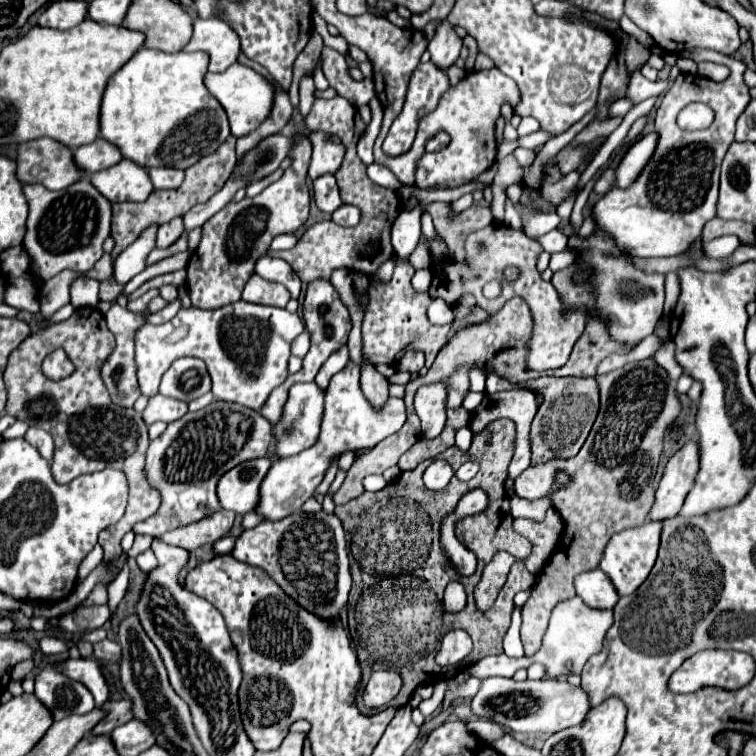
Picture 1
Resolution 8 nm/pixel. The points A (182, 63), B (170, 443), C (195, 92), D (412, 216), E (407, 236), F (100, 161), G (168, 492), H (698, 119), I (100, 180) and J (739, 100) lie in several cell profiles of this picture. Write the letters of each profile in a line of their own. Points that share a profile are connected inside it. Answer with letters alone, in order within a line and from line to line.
A C
B G
D E
F
H
I
J

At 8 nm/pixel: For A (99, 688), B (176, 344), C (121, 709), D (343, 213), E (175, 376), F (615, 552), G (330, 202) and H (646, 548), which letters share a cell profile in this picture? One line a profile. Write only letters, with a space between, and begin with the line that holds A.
A
B
C
D
E
F H
G

